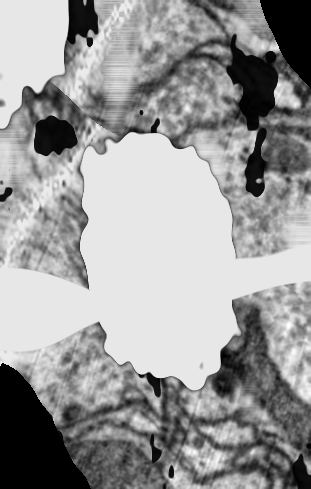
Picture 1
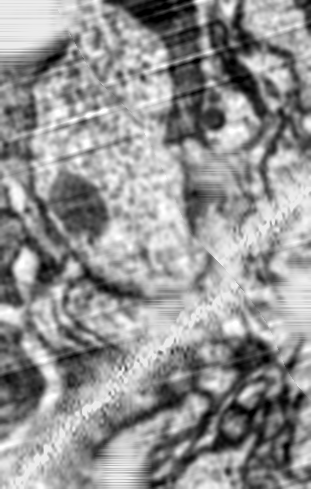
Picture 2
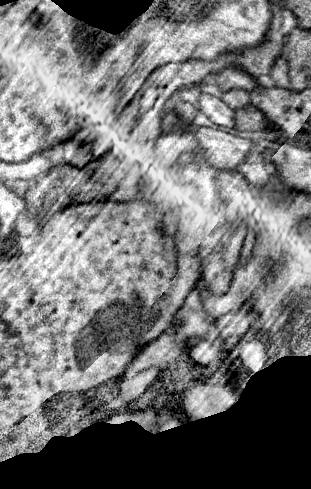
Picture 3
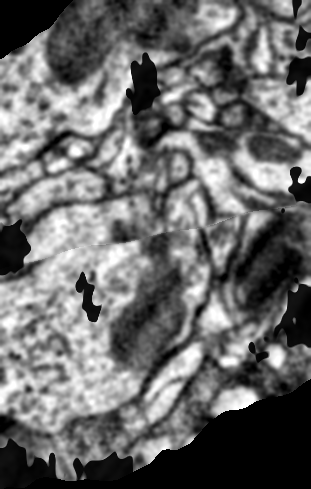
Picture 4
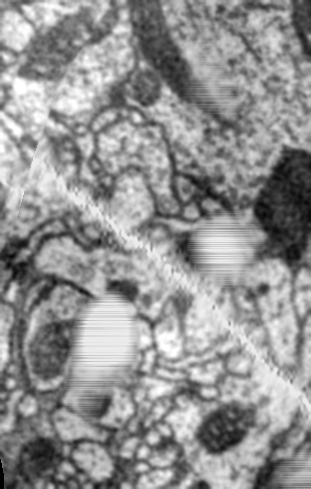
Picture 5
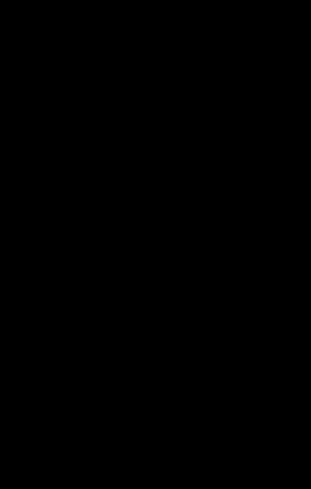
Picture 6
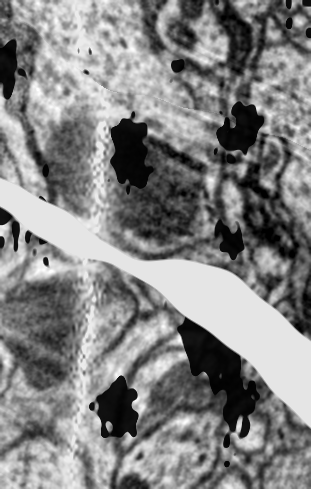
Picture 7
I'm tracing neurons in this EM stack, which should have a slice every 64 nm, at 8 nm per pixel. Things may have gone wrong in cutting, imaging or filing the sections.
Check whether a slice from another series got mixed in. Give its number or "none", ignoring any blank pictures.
5

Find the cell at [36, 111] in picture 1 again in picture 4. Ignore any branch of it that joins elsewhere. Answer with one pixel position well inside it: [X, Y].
[202, 104]

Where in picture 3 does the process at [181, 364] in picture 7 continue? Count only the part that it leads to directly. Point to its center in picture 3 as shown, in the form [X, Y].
[305, 155]

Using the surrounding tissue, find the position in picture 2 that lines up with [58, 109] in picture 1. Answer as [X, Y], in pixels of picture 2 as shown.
[234, 401]

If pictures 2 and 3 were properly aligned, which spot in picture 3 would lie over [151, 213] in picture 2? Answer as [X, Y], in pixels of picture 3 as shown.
[84, 272]

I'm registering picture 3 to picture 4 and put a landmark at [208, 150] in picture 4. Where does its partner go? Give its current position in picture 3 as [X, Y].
[212, 152]

